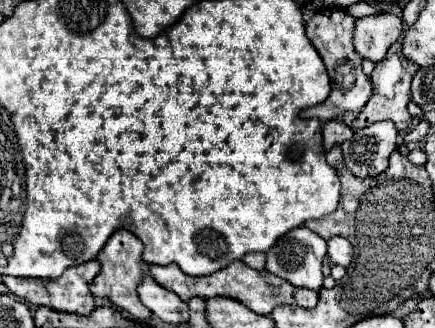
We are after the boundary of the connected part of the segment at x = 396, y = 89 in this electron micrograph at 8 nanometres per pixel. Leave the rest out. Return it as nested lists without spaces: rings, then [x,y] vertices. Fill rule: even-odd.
[[[390,50],[388,56],[378,62],[374,66],[374,72],[370,74],[370,82],[374,86],[372,90],[372,96],[368,100],[368,104],[364,106],[362,112],[354,114],[354,112],[346,112],[342,116],[342,122],[346,126],[350,126],[352,130],[360,130],[360,128],[366,128],[374,122],[382,122],[382,120],[392,120],[396,130],[402,132],[402,130],[408,130],[410,122],[412,122],[412,116],[408,114],[408,102],[410,102],[410,82],[412,82],[412,76],[416,74],[418,66],[410,60],[406,60],[400,50]]]

